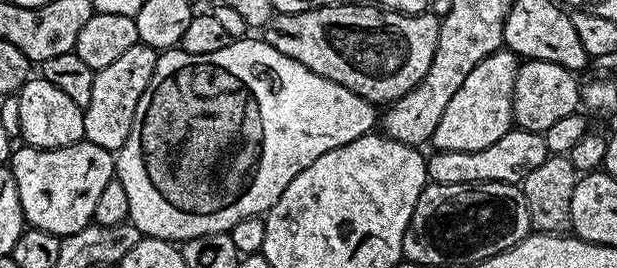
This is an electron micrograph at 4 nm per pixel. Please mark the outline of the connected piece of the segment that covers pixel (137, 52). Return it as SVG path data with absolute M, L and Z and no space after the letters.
M142 42L135 43L126 49L126 53L122 53L122 57L106 65L106 69L95 72L90 105L83 108L84 139L87 142L113 153L119 153L122 145L126 145L126 137L130 137L130 125L134 125L134 109L138 109L138 101L142 101L146 85L150 85L157 54L156 48Z

